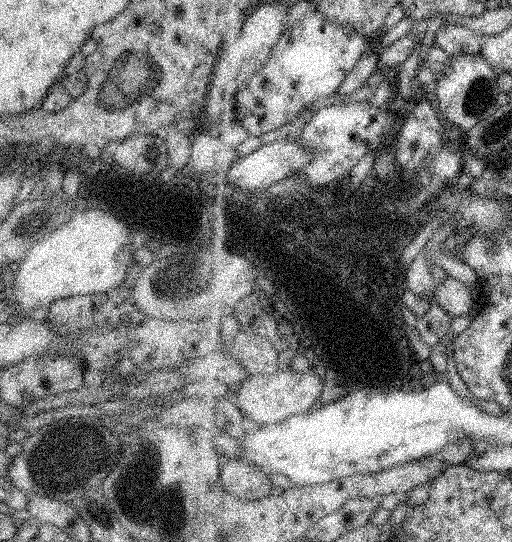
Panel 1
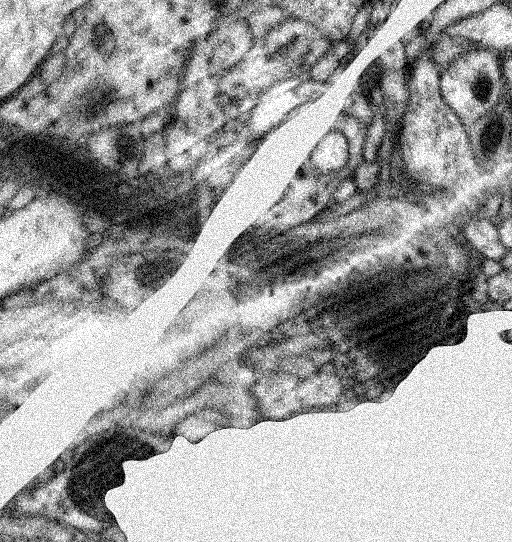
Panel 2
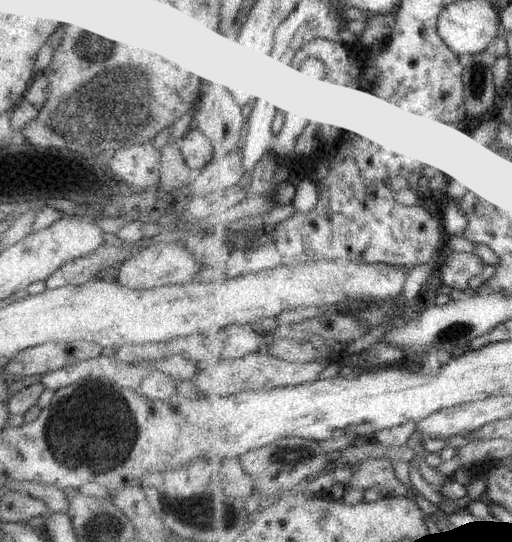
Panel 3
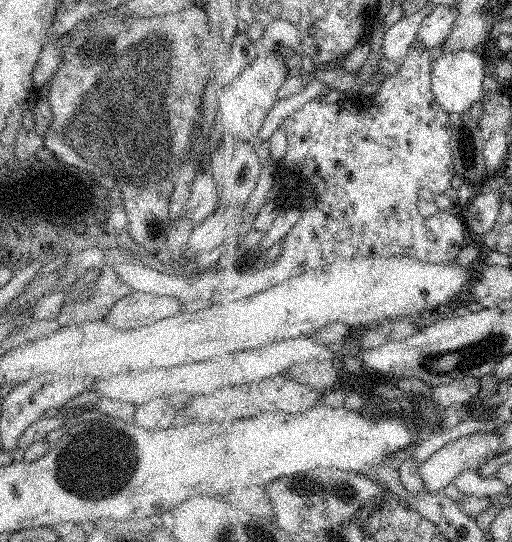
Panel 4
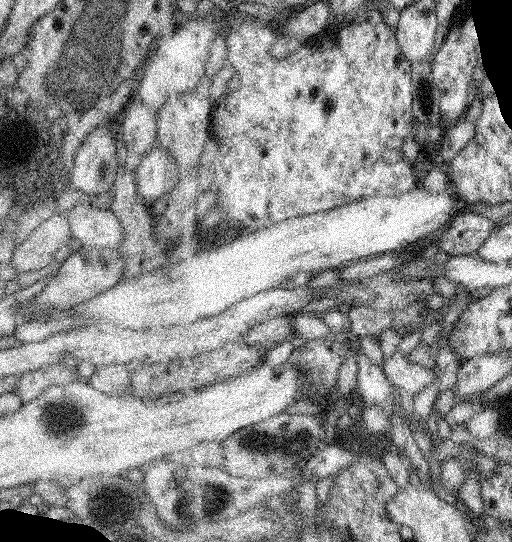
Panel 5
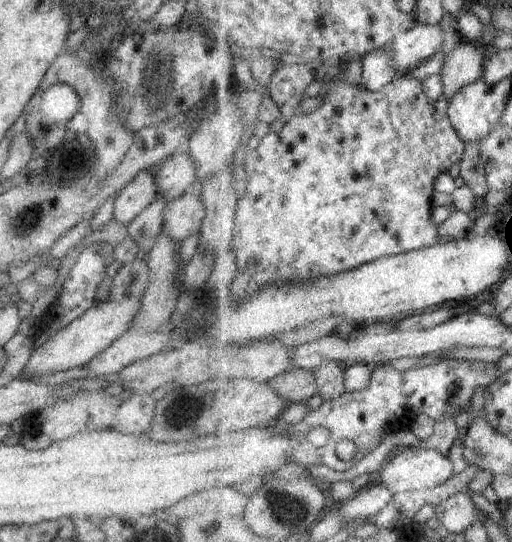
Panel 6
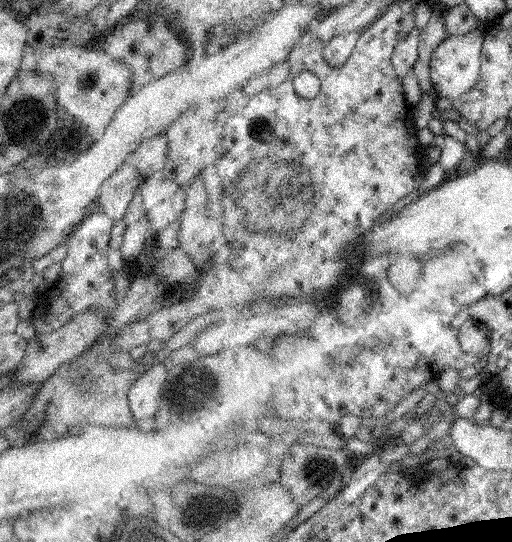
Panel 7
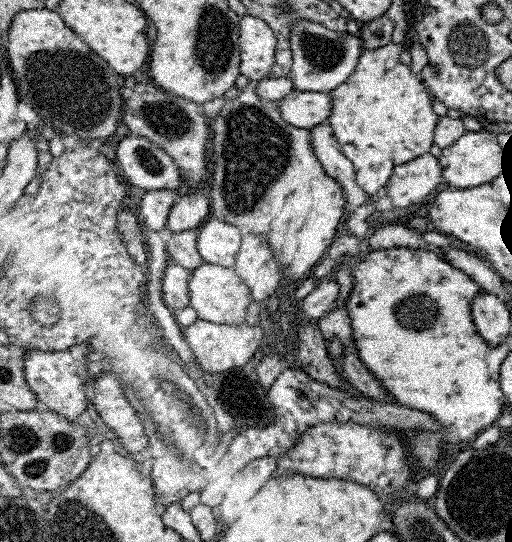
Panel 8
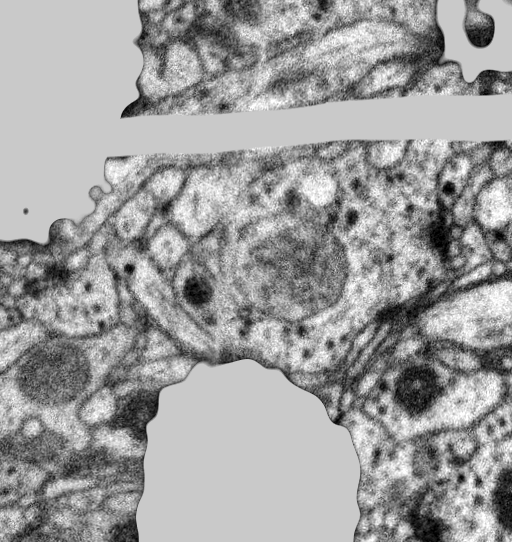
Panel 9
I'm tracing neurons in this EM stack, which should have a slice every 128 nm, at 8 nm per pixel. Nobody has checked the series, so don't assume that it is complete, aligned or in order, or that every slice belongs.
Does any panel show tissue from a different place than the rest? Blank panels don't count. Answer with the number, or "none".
8

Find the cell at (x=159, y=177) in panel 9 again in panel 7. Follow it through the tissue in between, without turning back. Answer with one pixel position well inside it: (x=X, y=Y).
(x=149, y=159)

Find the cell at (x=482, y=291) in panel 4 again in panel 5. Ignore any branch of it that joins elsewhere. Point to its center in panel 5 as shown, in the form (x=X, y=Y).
(x=466, y=236)

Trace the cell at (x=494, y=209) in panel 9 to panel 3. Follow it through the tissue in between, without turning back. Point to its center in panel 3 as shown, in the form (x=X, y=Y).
(x=470, y=27)

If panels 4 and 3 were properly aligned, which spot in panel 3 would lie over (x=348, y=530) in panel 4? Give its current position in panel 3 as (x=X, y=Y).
(x=312, y=492)

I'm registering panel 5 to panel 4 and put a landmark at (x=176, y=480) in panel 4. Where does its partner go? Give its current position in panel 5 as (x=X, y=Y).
(x=142, y=435)

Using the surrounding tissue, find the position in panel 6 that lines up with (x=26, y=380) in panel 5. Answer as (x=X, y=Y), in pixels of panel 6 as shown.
(x=55, y=416)

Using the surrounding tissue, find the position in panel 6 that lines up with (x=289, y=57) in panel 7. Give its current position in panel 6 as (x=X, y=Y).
(x=311, y=95)

